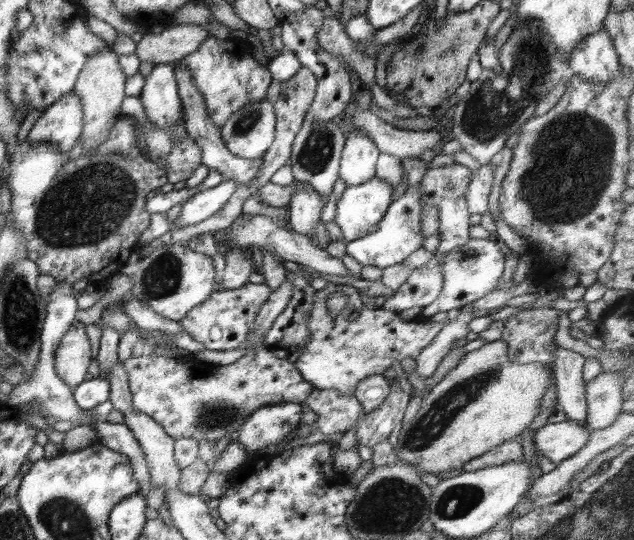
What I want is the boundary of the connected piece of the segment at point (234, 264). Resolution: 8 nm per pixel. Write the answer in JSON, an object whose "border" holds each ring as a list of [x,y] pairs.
{"border":[[[232,247],[224,259],[226,260],[225,274],[220,281],[222,284],[218,286],[219,290],[238,288],[249,282],[249,275],[256,270],[250,252],[244,252],[239,247]]]}

